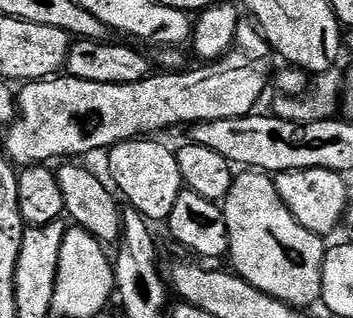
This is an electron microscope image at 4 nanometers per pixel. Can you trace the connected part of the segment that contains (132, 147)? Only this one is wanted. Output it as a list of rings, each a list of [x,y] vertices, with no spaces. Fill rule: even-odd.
[[[149,137],[129,139],[125,143],[117,143],[108,148],[109,171],[113,174],[111,183],[123,196],[124,202],[133,207],[144,219],[150,221],[168,220],[171,209],[175,209],[175,201],[183,190],[177,156],[168,151],[161,143],[152,143]]]

